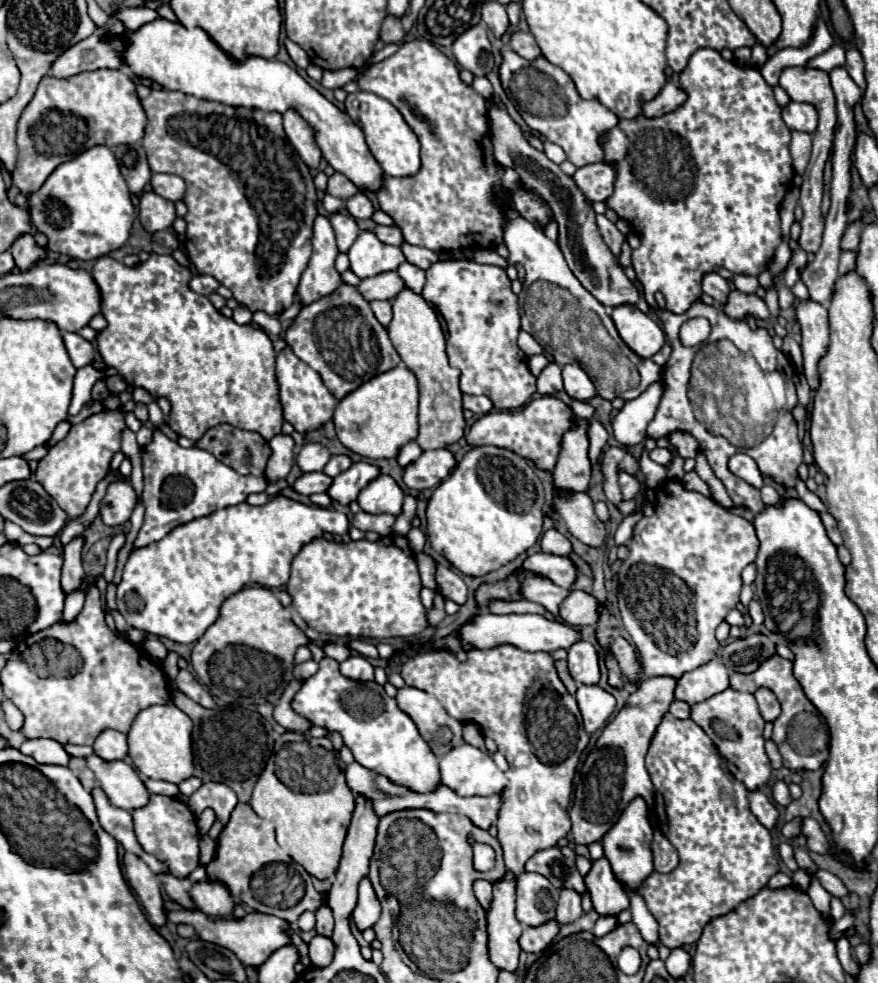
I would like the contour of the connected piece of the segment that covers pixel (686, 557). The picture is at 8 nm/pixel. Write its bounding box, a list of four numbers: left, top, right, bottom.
[618,479,758,677]

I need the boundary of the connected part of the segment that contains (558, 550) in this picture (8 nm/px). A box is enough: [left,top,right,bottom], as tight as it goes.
[542,529,572,555]

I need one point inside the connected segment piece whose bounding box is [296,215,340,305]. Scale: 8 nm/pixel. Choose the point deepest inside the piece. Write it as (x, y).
(320, 277)

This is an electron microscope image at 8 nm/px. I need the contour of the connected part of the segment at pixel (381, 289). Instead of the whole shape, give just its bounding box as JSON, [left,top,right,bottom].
[358,271,404,301]

